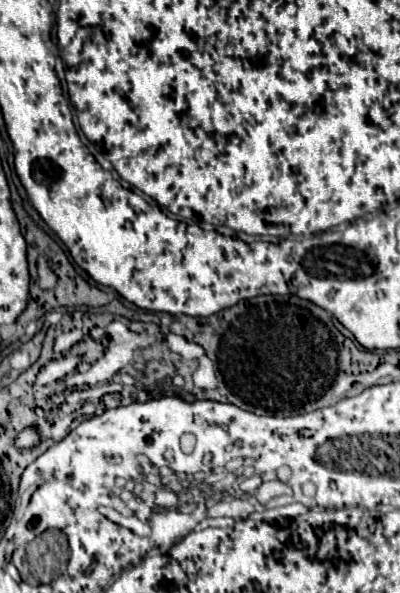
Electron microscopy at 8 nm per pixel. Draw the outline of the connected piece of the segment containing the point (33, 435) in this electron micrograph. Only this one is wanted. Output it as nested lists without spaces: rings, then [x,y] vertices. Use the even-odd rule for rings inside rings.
[[[26,428],[16,436],[16,446],[18,448],[30,448],[30,446],[36,446],[38,442],[40,442],[40,436],[34,428]]]

